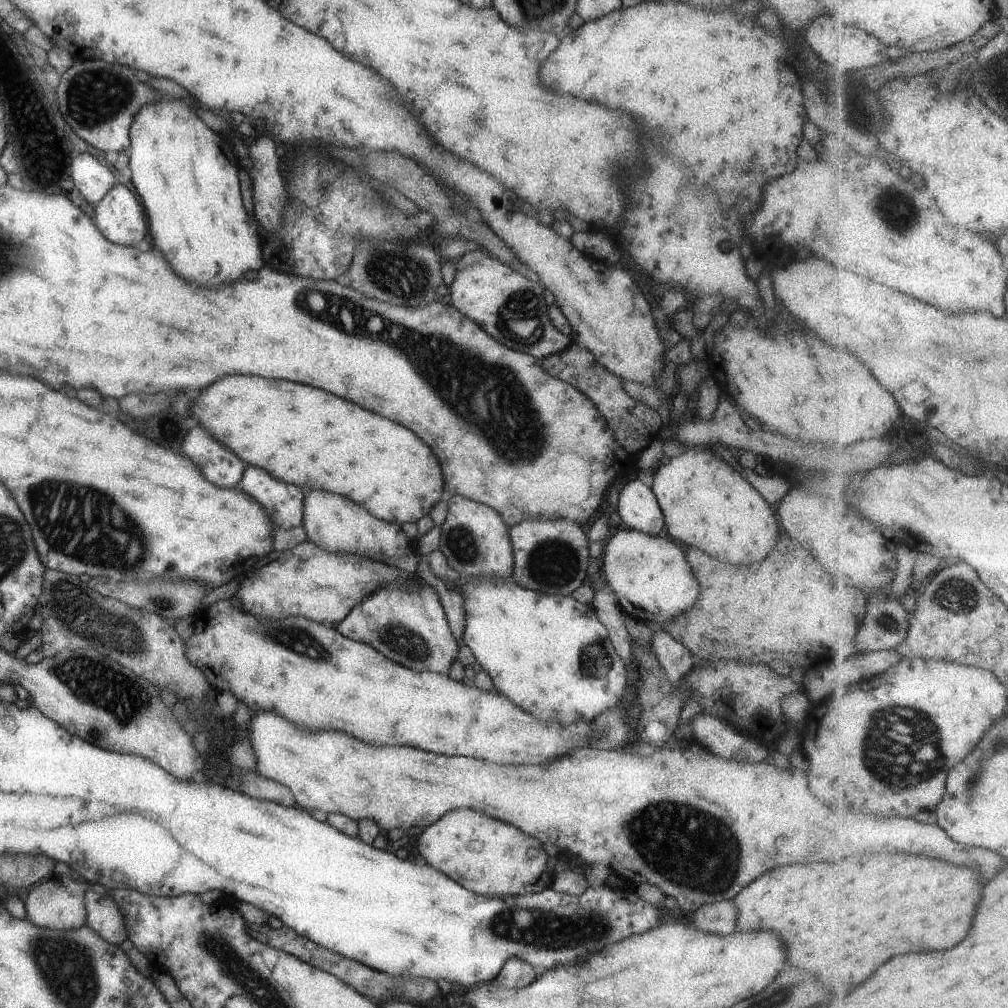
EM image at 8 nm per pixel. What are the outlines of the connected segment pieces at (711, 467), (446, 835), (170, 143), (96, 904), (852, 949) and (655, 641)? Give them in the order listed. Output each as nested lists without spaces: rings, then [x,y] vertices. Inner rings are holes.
[[[689,449],[661,463],[655,469],[650,489],[664,516],[663,534],[673,542],[695,546],[731,564],[759,562],[775,544],[777,520],[767,502],[707,451]],[[721,480],[727,480],[727,486],[721,486]]]
[[[461,808],[443,814],[419,834],[417,850],[429,866],[475,894],[511,897],[540,891],[552,881],[552,870],[545,864],[548,856],[537,840],[473,810]]]
[[[161,95],[152,103],[145,103],[134,115],[129,125],[129,160],[128,167],[131,174],[131,182],[141,198],[145,214],[147,216],[147,230],[149,236],[153,238],[153,244],[157,248],[161,248],[161,254],[165,260],[169,260],[169,264],[173,266],[175,274],[181,276],[187,282],[199,284],[199,286],[219,286],[219,284],[229,284],[235,282],[239,278],[245,276],[245,272],[249,270],[257,270],[264,265],[261,252],[261,238],[258,233],[258,222],[254,215],[247,214],[243,204],[241,203],[241,192],[239,191],[239,178],[237,172],[240,169],[238,160],[232,152],[231,144],[226,140],[224,135],[213,132],[195,113],[189,108],[186,100],[173,99],[169,96]]]
[[[89,882],[84,892],[86,924],[105,942],[119,945],[127,938],[124,918],[107,887]]]
[[[863,854],[845,862],[837,860],[831,864],[821,862],[773,868],[746,884],[729,900],[733,901],[737,911],[735,931],[771,931],[786,944],[783,968],[801,968],[817,976],[817,980],[825,986],[853,986],[865,982],[879,966],[899,954],[911,954],[917,950],[951,950],[961,944],[971,930],[975,918],[973,912],[983,901],[981,896],[984,896],[985,882],[981,878],[982,873],[976,869],[951,866],[941,859],[929,860],[925,856],[911,854],[883,854],[877,858],[873,854]],[[837,950],[843,950],[843,960],[837,960]]]
[[[665,631],[652,633],[650,644],[652,645],[652,653],[670,683],[673,686],[677,685],[678,680],[691,670],[695,658],[685,646]]]

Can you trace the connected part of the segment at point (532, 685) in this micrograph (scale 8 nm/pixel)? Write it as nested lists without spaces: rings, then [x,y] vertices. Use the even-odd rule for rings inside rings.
[[[486,577],[488,580],[485,582],[477,582],[477,584],[465,584],[462,587],[463,597],[463,610],[464,610],[464,629],[460,638],[460,644],[468,646],[479,663],[481,670],[485,671],[491,682],[495,692],[499,692],[501,696],[509,698],[515,706],[521,706],[521,710],[525,710],[527,714],[531,714],[533,718],[537,720],[543,720],[547,723],[557,723],[559,726],[567,726],[577,721],[583,721],[589,723],[598,714],[611,708],[615,708],[615,704],[620,700],[626,691],[626,684],[628,682],[628,676],[624,662],[619,658],[616,650],[611,644],[608,637],[607,629],[599,622],[594,608],[591,605],[581,604],[575,601],[569,595],[567,596],[545,596],[545,594],[537,594],[537,592],[531,592],[529,589],[523,590],[513,580],[509,579],[509,582],[505,580],[499,580],[495,577]]]

